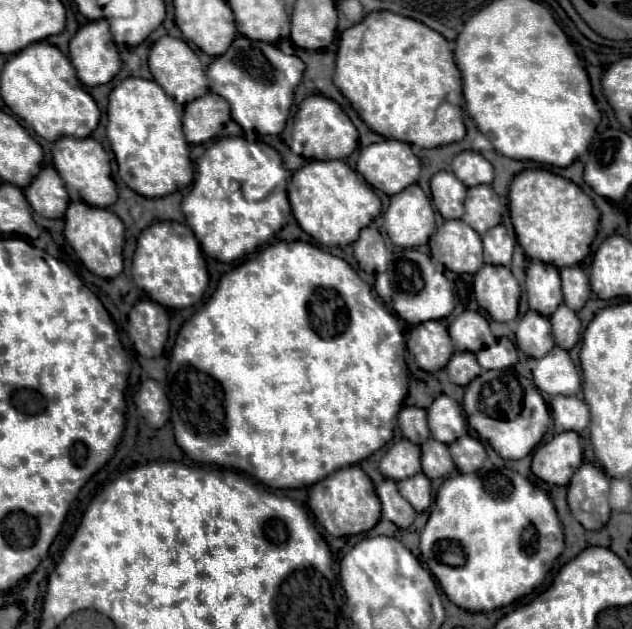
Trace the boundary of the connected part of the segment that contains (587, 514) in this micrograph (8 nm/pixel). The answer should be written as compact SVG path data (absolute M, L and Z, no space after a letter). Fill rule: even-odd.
M584 462L568 484L568 506L572 516L588 530L602 530L610 518L610 480L602 468Z

